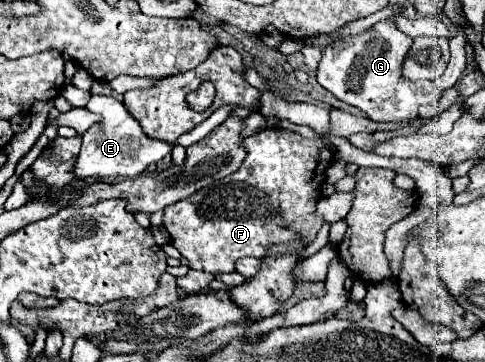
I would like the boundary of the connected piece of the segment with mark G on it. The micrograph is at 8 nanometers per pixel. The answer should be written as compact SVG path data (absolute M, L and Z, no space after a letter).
M377 23L373 25L369 31L353 35L353 37L345 37L337 43L333 43L331 47L327 47L323 51L323 57L319 61L317 67L317 83L321 87L325 87L329 93L333 93L339 101L345 101L347 105L353 105L357 109L361 109L371 121L405 121L405 119L415 119L415 117L435 117L439 113L443 113L445 109L449 109L453 105L455 99L455 91L447 89L445 97L437 91L433 81L405 81L401 75L403 69L403 59L411 47L413 39L401 31L397 31L397 27L393 23Z

